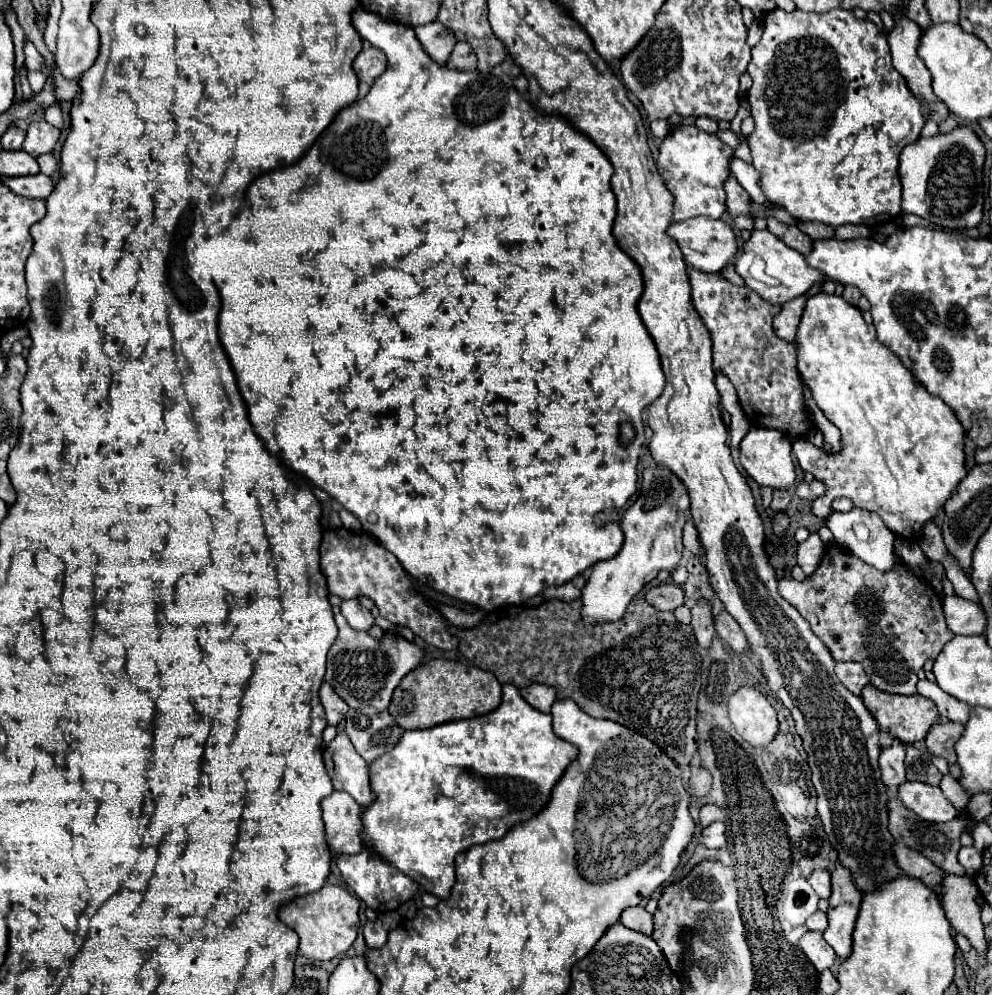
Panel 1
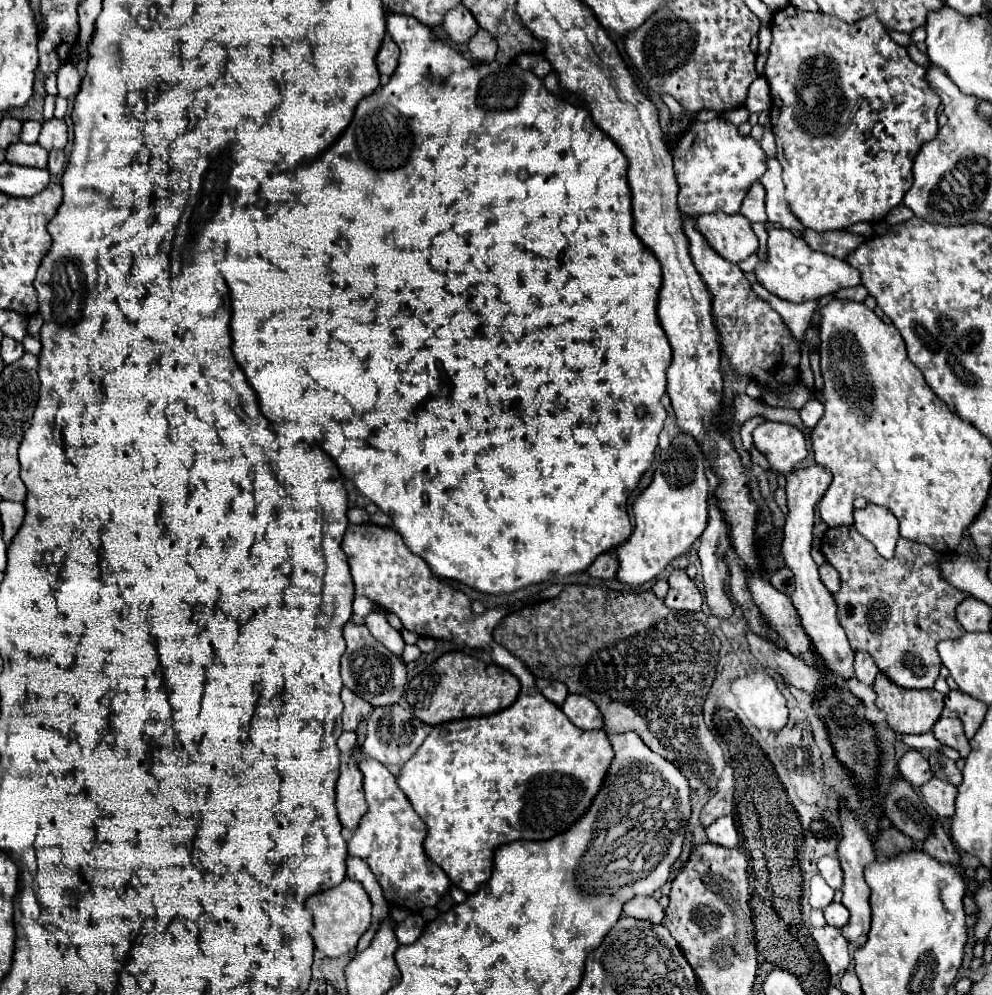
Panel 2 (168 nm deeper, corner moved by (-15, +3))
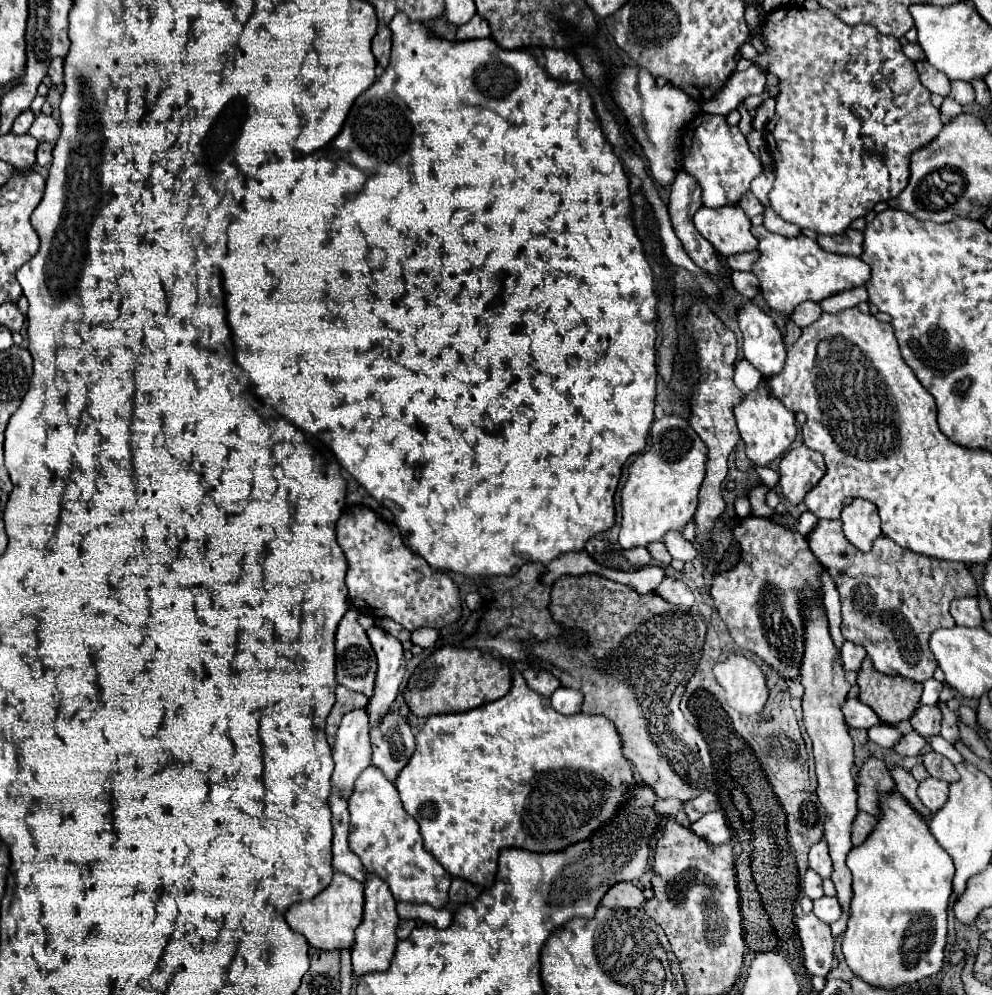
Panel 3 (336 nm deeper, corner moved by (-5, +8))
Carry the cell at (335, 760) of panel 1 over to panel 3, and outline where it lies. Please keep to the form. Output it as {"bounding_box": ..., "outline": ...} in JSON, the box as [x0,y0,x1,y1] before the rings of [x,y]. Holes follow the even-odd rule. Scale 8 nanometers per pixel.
{"bounding_box":[348,766,452,908],"outline":[[[368,766],[358,776],[352,796],[348,798],[348,808],[352,814],[350,850],[362,860],[364,868],[370,874],[378,874],[382,880],[386,880],[398,902],[444,908],[448,904],[452,876],[430,852],[426,852],[418,822],[404,810],[396,786],[384,778],[376,766]]]}

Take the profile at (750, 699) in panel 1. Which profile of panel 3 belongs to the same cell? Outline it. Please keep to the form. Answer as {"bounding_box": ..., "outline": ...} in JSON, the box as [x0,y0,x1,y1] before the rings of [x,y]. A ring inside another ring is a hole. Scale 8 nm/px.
{"bounding_box":[714,654,766,714],"outline":[[[730,654],[714,666],[714,676],[724,688],[728,704],[740,714],[756,714],[766,704],[766,678],[754,660],[742,654]]]}

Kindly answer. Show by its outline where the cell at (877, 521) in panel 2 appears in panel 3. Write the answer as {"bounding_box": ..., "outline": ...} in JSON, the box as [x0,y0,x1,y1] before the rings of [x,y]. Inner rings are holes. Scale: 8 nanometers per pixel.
{"bounding_box":[842,498,882,552],"outline":[[[856,498],[842,510],[844,536],[862,552],[872,548],[872,542],[882,534],[878,510],[870,500]]]}

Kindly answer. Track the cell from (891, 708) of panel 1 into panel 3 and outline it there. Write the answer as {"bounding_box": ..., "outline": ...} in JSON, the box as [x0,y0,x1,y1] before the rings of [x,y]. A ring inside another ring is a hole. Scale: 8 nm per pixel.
{"bounding_box":[858,656,922,724],"outline":[[[868,656],[858,670],[858,686],[858,700],[868,704],[878,718],[888,724],[908,720],[922,696],[922,684],[902,676],[884,676],[876,672]]]}

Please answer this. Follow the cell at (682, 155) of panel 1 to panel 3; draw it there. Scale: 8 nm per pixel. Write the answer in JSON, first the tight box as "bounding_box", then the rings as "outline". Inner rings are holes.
{"bounding_box":[682,114,762,208],"outline":[[[698,114],[698,118],[694,118],[694,122],[690,122],[690,126],[686,128],[686,134],[682,138],[682,154],[682,166],[698,180],[706,208],[738,204],[742,194],[750,188],[750,182],[762,172],[762,164],[758,156],[750,152],[740,128],[728,126],[724,116]]]}

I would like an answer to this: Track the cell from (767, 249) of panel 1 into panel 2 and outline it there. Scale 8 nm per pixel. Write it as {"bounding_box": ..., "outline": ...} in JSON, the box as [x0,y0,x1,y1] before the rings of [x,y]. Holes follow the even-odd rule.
{"bounding_box":[754,229,860,303],"outline":[[[768,229],[768,259],[760,261],[754,269],[756,279],[760,285],[764,285],[770,293],[778,295],[780,299],[792,301],[792,303],[804,303],[812,299],[820,299],[828,293],[836,293],[842,287],[854,287],[860,283],[860,271],[850,267],[846,261],[824,255],[820,251],[814,251],[806,245],[802,237],[794,237],[786,229]]]}

